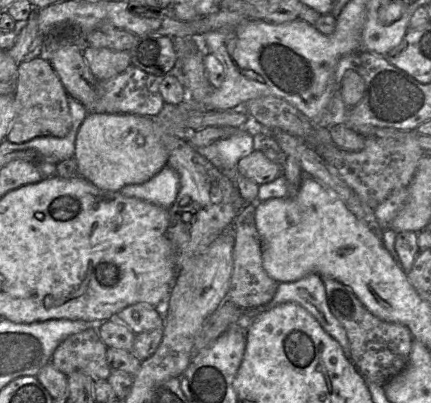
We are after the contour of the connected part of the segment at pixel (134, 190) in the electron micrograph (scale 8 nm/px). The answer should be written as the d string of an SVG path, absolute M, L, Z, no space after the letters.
M166 165L147 182L126 185L119 192L125 197L137 198L169 209L176 200L179 187L178 173Z

